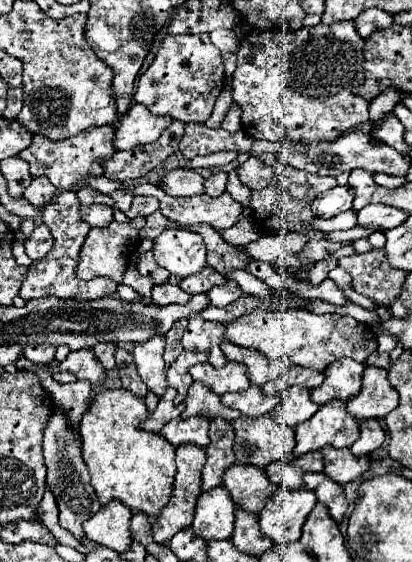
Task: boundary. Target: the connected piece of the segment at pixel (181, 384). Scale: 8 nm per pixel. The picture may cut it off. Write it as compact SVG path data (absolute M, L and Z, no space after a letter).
M182 352L178 358L176 358L176 362L172 364L172 366L168 366L168 370L166 370L166 382L168 382L168 386L172 386L172 388L176 388L176 404L182 404L184 402L184 398L186 398L186 390L188 390L188 386L192 384L192 378L190 378L190 374L188 374L188 370L190 370L190 366L194 366L194 364L204 364L208 360L208 354L204 354L204 352Z

